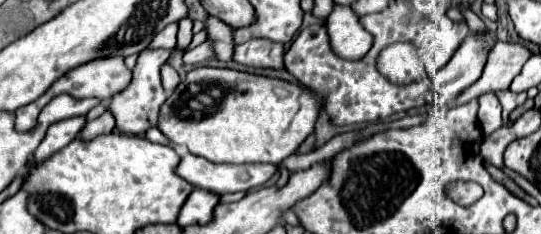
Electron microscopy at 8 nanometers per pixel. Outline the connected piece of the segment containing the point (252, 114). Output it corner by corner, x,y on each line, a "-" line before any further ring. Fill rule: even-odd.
197,67
187,73
185,81
181,81
173,91
173,95
163,103
157,127
169,139
171,145
185,145
189,153
205,157
211,163
233,163
233,165
273,163
279,167
281,175
276,186
282,187
287,183
290,173
281,163
285,157
293,155
299,149
299,145
311,135
315,119
319,115
319,105
321,99
313,91
293,83
241,73
233,69

